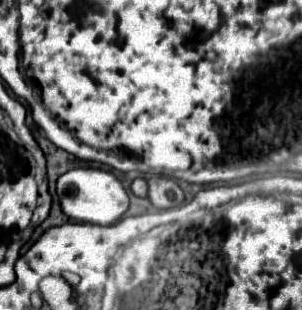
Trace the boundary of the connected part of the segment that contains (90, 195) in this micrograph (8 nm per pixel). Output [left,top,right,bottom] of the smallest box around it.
[56,167,128,225]

